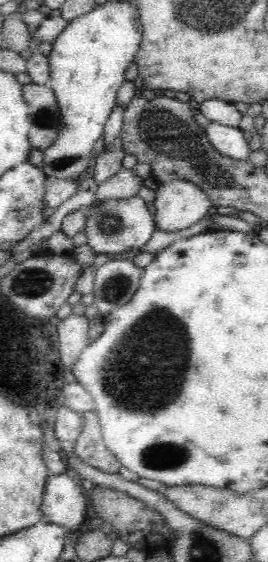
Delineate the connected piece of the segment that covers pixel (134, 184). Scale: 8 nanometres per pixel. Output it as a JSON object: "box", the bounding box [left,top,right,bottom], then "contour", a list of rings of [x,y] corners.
{"box":[94,167,144,202],"contour":[[[121,167],[117,175],[98,186],[94,202],[104,199],[128,199],[136,196],[142,187],[144,187],[144,180],[137,177],[137,174],[134,175],[132,168]]]}

